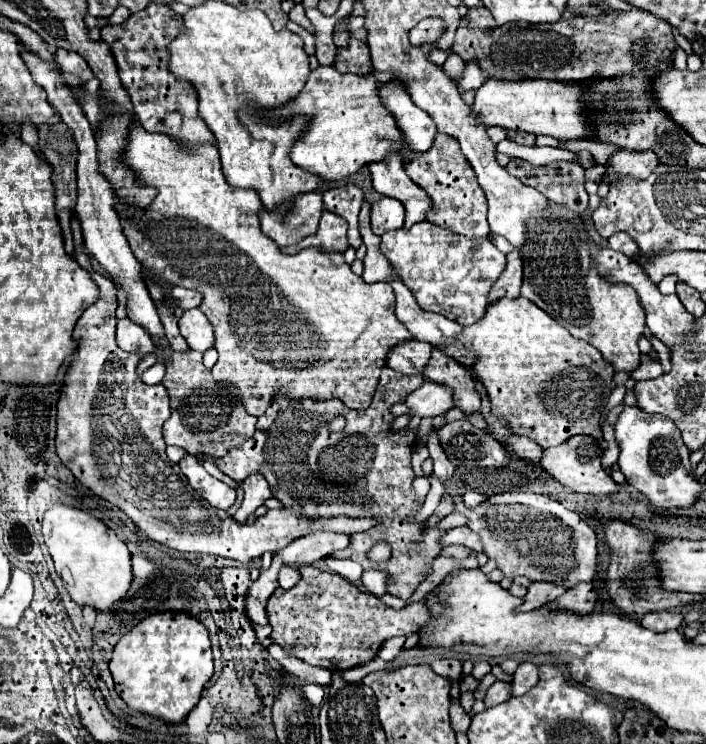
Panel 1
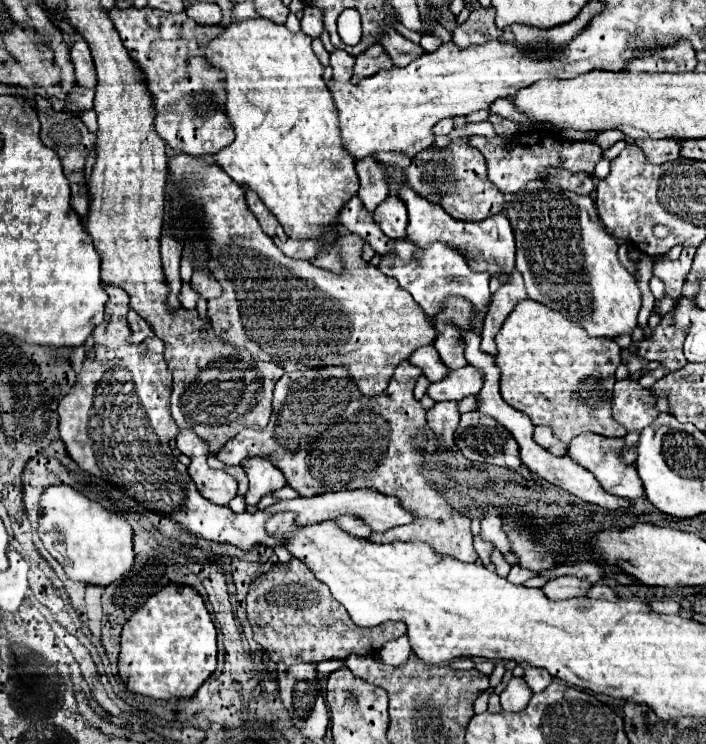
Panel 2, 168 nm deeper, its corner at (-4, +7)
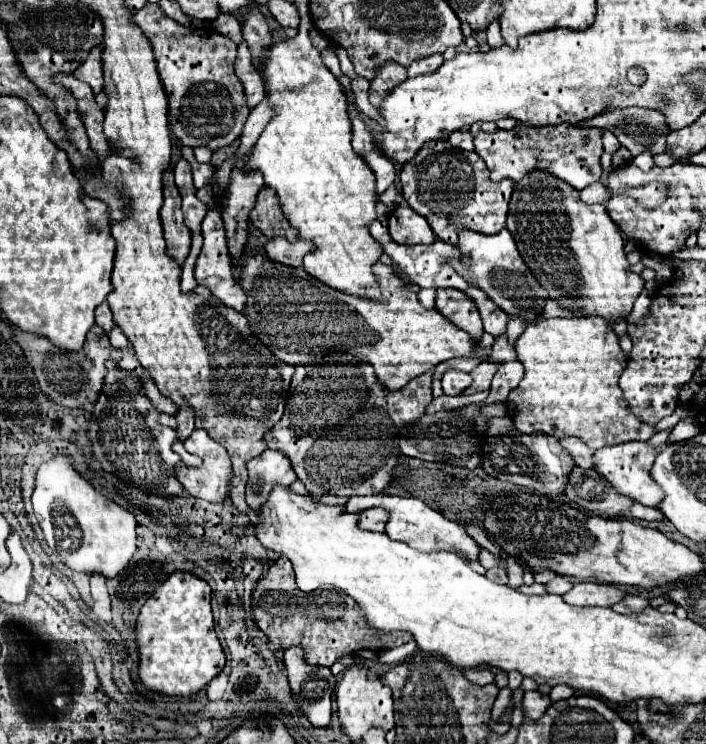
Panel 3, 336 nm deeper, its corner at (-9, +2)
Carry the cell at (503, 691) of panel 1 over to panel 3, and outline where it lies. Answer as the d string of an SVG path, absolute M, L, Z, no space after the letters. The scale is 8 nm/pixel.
M527 691L523 697L523 711L533 721L541 719L549 705L551 705L551 699L539 691Z

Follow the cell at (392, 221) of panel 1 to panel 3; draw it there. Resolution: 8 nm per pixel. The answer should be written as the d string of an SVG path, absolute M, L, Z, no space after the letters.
M399 205L389 217L389 233L395 243L403 245L429 245L435 235L425 217L417 215L409 205Z

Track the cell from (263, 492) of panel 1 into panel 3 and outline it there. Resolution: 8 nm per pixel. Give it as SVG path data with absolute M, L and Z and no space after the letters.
M267 449L261 457L251 459L247 469L247 503L251 509L259 509L275 485L291 485L297 479L289 457L275 449Z

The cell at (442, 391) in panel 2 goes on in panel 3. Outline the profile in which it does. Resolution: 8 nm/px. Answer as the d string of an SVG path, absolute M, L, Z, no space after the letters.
M485 359L481 361L473 371L471 371L471 377L473 377L473 385L465 391L465 393L477 393L477 391L487 391L489 385L491 385L491 379L497 371L497 363Z

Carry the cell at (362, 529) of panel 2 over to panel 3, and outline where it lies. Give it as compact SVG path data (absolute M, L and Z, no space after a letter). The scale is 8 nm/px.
M365 509L359 519L359 527L367 531L385 531L385 523L389 521L389 511L387 509Z

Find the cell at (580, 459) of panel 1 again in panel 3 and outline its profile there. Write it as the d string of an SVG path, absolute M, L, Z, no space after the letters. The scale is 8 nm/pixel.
M641 441L603 447L603 449L595 451L595 471L601 473L619 493L623 493L643 505L657 507L661 503L661 497L665 495L665 493L661 493L661 487L651 477L651 467L653 467L657 453L659 451L655 447L651 447L649 443L641 443Z

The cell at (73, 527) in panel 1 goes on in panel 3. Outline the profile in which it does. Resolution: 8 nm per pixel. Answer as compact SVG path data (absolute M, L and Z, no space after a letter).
M59 453L39 465L33 509L49 549L59 555L67 567L83 573L101 573L111 579L129 565L137 539L137 521L133 513L101 495L79 471L75 471L67 453Z

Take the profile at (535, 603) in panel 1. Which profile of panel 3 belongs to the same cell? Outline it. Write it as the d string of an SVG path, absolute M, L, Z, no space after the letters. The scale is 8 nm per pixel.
M575 583L573 589L569 593L563 595L563 599L569 605L601 605L601 607L611 607L615 605L621 597L625 597L627 591L613 587L613 585L605 585L605 583Z

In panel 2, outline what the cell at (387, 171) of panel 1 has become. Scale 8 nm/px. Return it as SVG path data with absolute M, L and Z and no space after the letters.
M404 178L398 180L396 186L398 186L398 196L404 200L404 204L408 208L408 216L410 216L408 238L414 244L418 244L422 248L434 240L444 240L450 246L466 252L474 270L486 270L490 274L502 272L500 282L504 282L506 276L510 276L510 272L514 270L516 244L514 244L512 226L508 224L508 218L504 214L496 214L496 216L490 216L488 220L480 220L480 222L460 222L460 220L454 220L448 212L444 212L444 208L440 204L432 204L426 198L422 198L420 194L412 192L410 184Z

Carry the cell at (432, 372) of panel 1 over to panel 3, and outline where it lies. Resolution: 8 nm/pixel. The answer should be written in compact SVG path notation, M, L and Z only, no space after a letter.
M437 289L435 307L449 321L465 329L473 337L473 341L479 341L479 337L483 335L483 323L477 305L473 305L473 301L465 293L461 293L459 289Z

